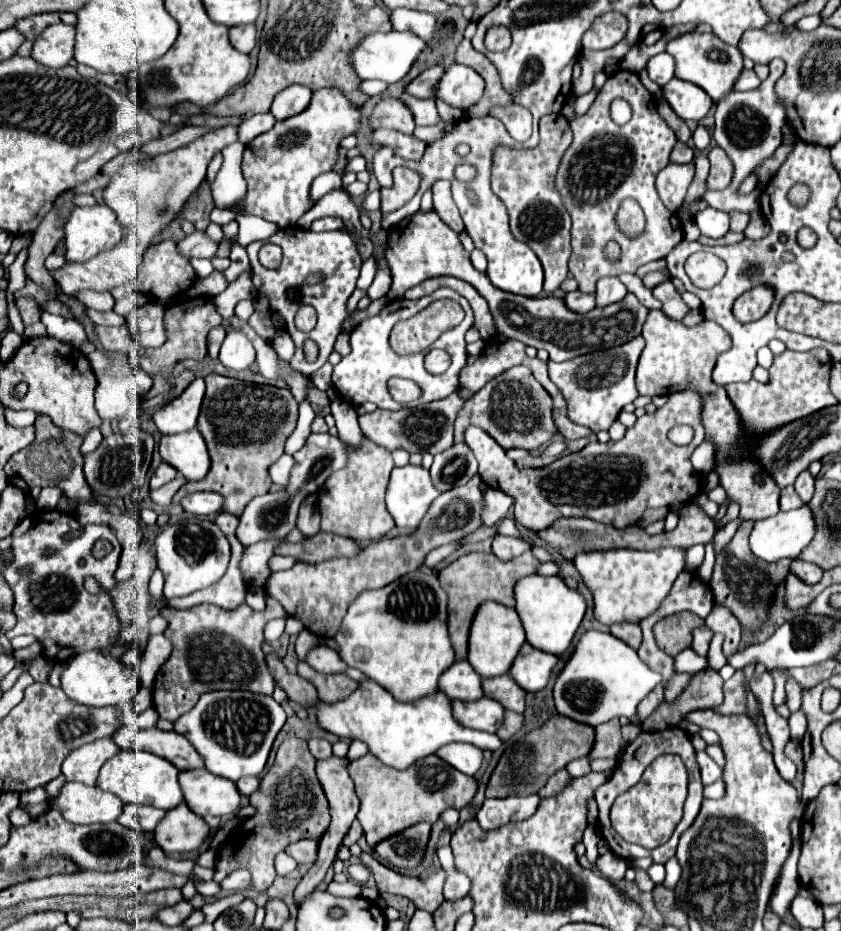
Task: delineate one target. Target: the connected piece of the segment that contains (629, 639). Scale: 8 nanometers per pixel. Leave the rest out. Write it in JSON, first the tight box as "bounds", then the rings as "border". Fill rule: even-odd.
{"bounds":[611,622,641,648],"border":[[[619,622],[611,626],[611,634],[615,634],[619,640],[623,640],[625,644],[629,644],[631,648],[639,648],[641,642],[633,642],[633,626],[629,626],[627,622]]]}

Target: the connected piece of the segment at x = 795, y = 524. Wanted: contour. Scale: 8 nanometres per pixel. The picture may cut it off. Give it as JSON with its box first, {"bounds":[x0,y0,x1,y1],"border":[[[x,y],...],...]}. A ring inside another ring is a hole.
{"bounds":[749,506,815,564],"border":[[[803,506],[797,510],[789,510],[789,512],[779,512],[777,516],[771,516],[765,520],[757,520],[751,530],[751,536],[749,536],[749,548],[757,558],[771,564],[781,558],[799,556],[799,552],[813,540],[813,534],[815,534],[813,514],[807,506]]]}

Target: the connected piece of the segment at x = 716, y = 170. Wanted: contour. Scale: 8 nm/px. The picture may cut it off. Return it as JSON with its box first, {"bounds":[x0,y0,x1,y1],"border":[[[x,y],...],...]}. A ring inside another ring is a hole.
{"bounds":[707,146,731,190],"border":[[[713,146],[709,150],[709,160],[711,160],[711,170],[707,176],[707,190],[723,190],[727,188],[727,184],[731,182],[731,162],[727,158],[727,154],[719,148]]]}

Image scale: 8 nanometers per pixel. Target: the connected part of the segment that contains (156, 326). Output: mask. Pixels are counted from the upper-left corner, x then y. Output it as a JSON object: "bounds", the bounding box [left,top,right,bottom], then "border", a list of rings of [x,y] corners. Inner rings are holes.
{"bounds":[127,302,165,346],"border":[[[145,302],[127,314],[127,328],[139,346],[159,346],[165,342],[163,310],[159,302]]]}

